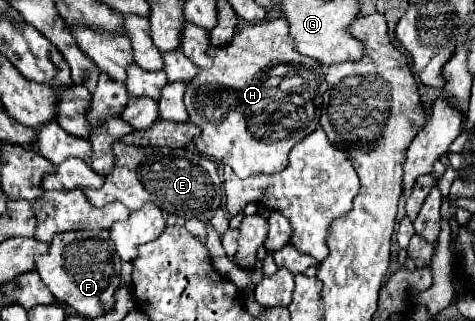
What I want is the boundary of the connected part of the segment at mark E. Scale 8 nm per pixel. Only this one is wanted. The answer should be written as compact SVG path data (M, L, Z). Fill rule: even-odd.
M124 142L114 144L116 168L106 176L100 190L84 190L86 198L94 206L104 206L108 202L122 202L130 210L138 210L144 202L154 202L168 214L176 214L184 220L198 218L208 222L214 218L216 210L222 206L222 180L216 162L202 156L194 148L136 148Z

